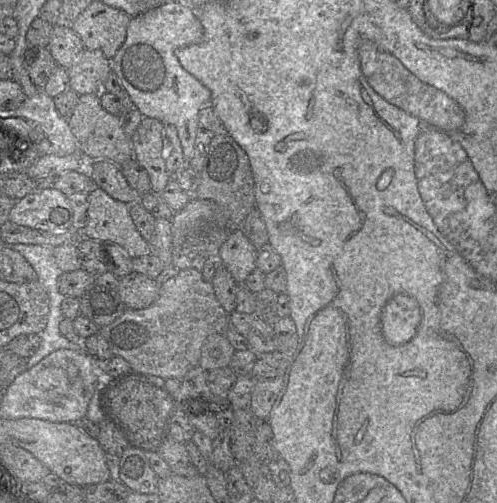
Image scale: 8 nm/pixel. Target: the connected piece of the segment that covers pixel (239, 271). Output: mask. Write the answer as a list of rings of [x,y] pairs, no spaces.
[[[232,228],[215,260],[228,269],[238,284],[244,284],[256,268],[257,250],[241,228]]]

